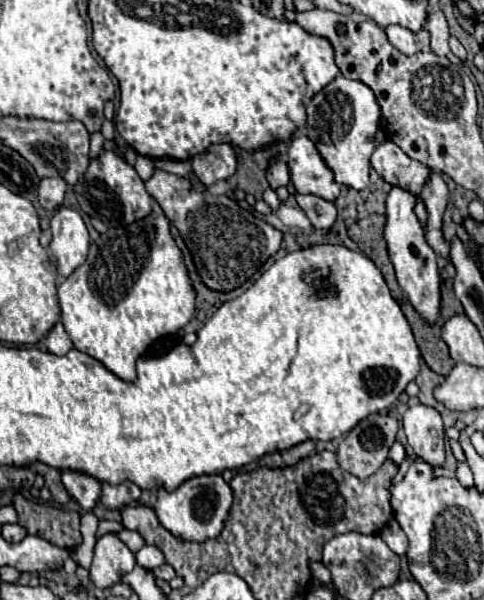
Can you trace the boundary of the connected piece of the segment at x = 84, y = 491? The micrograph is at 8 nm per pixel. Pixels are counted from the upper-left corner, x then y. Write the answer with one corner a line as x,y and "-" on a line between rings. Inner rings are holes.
63,471
63,485
67,489
67,493
85,509
91,511
95,507
95,503
101,497
101,483
85,473
77,473
77,471

